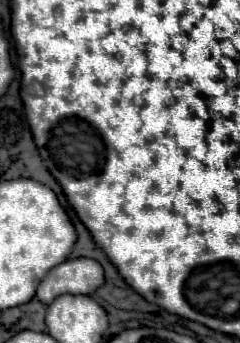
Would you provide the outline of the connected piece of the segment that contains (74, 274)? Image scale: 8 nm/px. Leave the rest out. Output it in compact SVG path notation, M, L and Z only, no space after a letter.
M93 258L65 260L63 264L49 270L45 280L37 288L37 298L49 304L65 292L93 294L103 284L105 284L105 272L97 260Z

